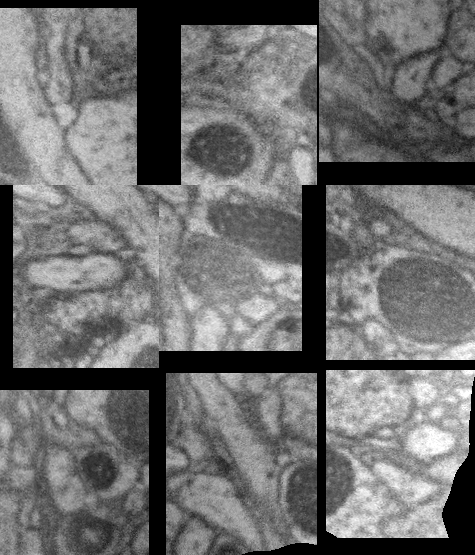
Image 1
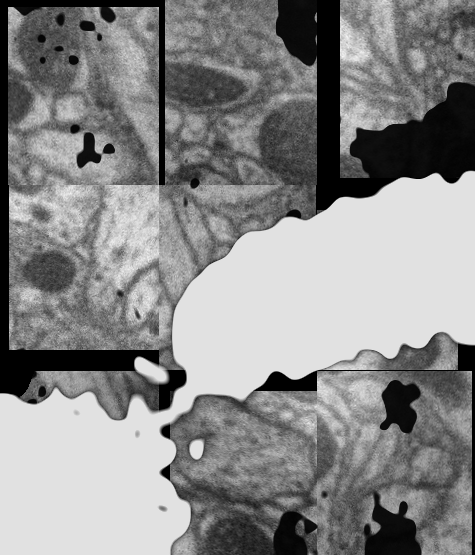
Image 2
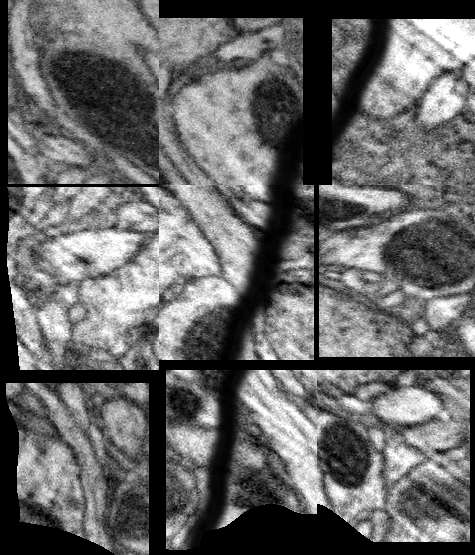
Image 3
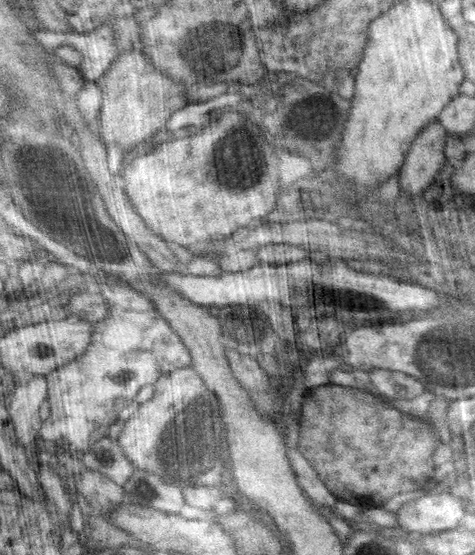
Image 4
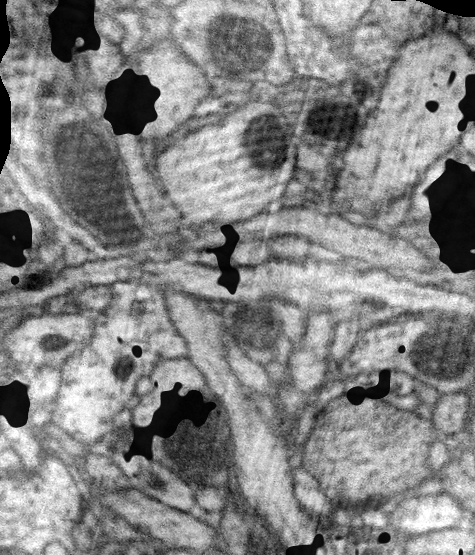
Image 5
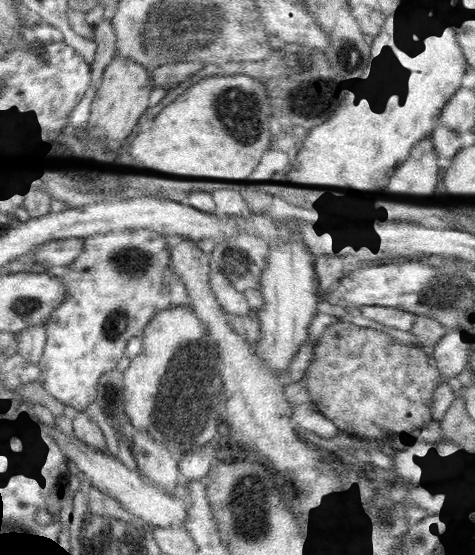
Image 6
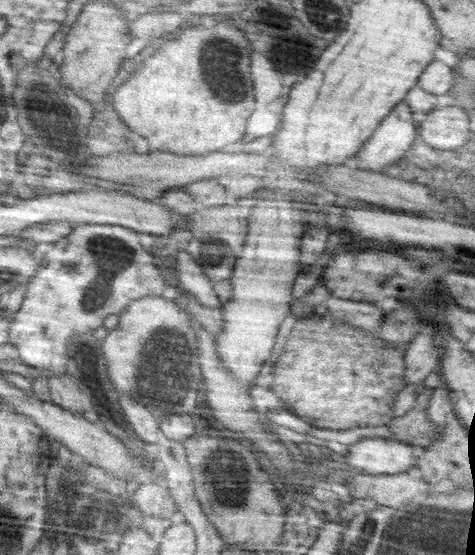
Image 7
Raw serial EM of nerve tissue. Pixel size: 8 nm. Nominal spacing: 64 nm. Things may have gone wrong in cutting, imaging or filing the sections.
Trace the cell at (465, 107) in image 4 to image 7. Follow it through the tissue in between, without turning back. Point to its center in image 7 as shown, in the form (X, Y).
(438, 81)

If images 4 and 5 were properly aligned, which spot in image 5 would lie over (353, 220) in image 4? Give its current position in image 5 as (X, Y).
(364, 218)

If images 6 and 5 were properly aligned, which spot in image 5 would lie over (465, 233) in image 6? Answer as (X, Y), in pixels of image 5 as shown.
(466, 294)

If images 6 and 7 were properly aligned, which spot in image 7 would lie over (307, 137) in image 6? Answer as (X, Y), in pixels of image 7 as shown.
(294, 95)

